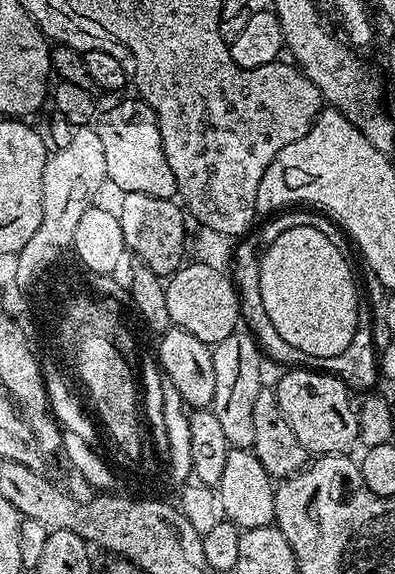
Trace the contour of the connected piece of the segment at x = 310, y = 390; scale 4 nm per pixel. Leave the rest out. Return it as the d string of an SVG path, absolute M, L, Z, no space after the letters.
M289 368L280 377L280 382L274 385L276 398L280 404L280 410L288 417L290 427L294 427L294 435L298 435L298 443L312 455L344 455L348 448L357 444L360 435L360 419L354 408L354 401L348 398L349 386L345 385L338 377L332 377L329 373L314 373L310 369Z

